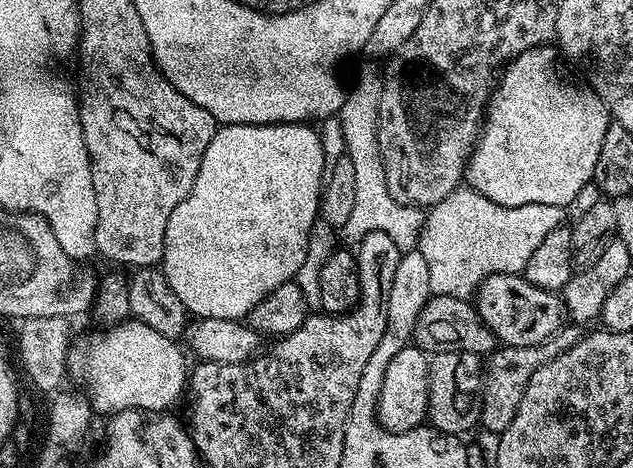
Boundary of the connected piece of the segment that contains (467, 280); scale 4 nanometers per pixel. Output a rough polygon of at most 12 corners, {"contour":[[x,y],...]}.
{"contour":[[473,189],[429,208],[435,295],[469,300],[525,272],[566,207],[505,207]]}

